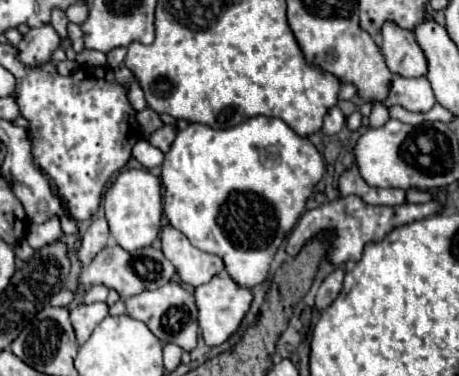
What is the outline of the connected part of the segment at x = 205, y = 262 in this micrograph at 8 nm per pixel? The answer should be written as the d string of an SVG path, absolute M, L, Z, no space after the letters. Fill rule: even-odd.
M170 225L162 229L162 251L166 259L176 267L180 279L194 287L208 283L214 275L224 271L222 259L196 249L184 233Z

